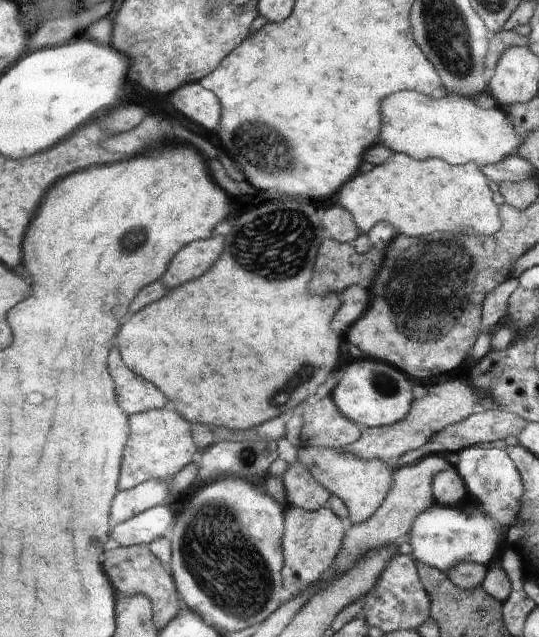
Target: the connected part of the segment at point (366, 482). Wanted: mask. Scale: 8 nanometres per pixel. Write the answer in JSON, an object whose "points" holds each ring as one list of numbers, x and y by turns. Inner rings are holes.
{"points":[[301,445,296,449,297,460,312,471,314,477,328,489,331,494,339,496,345,503,349,516,349,525,361,524,384,504,385,497,391,492,393,476,385,462,375,458,357,458,357,454,345,454,345,448,324,448,323,446]]}

